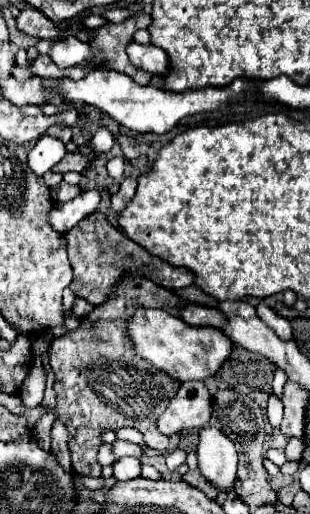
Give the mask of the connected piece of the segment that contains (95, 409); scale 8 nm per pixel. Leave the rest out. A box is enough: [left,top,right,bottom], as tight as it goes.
[50,275,180,477]

